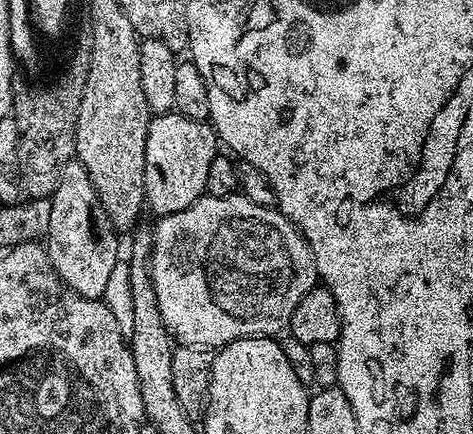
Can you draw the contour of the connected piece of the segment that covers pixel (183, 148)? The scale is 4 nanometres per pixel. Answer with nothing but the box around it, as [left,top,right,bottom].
[144,111,220,215]

